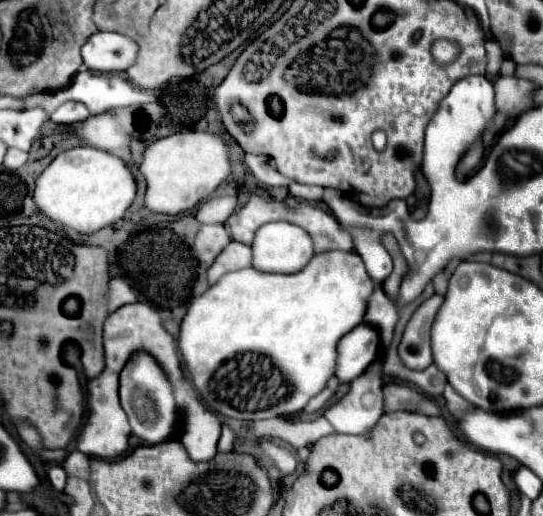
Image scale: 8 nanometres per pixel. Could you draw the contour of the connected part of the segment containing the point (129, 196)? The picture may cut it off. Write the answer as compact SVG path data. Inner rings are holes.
M89 146L65 150L35 180L33 202L51 222L79 234L93 234L123 218L137 194L135 180L123 160Z

